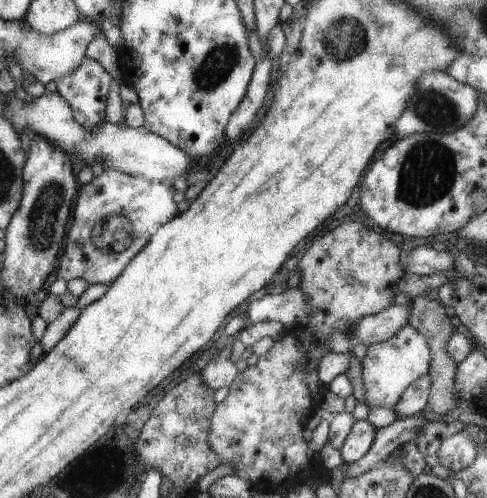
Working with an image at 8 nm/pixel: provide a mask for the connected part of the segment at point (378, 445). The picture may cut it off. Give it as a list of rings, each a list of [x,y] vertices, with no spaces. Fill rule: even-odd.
[[[415,413],[408,417],[397,417],[391,424],[378,428],[375,433],[374,442],[370,449],[358,460],[347,463],[347,475],[340,480],[359,476],[371,468],[375,468],[379,462],[389,457],[401,444],[407,441],[415,441],[420,426],[427,422],[423,415]]]

